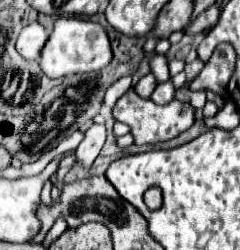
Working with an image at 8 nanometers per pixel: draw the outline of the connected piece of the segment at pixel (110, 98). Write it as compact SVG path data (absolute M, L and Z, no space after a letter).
M125 76L125 78L119 78L117 82L113 82L113 84L109 86L107 94L105 94L105 106L107 106L109 110L113 110L115 104L117 104L117 100L119 100L129 88L131 88L131 76Z

